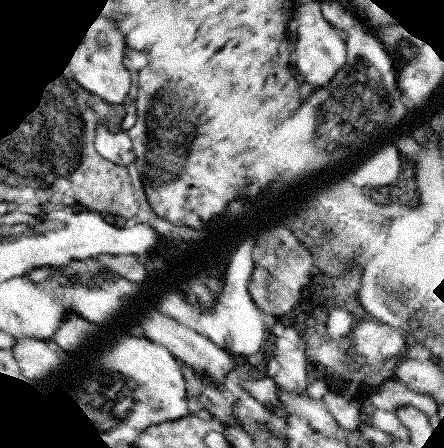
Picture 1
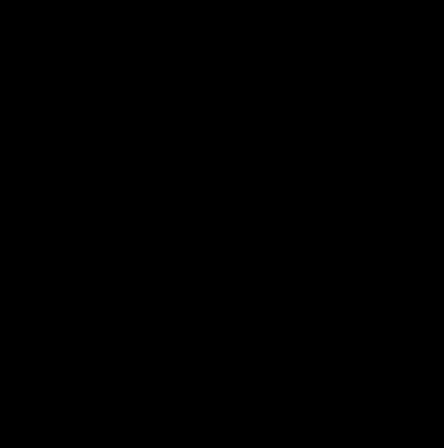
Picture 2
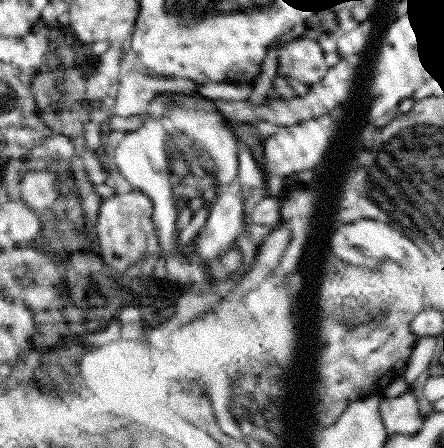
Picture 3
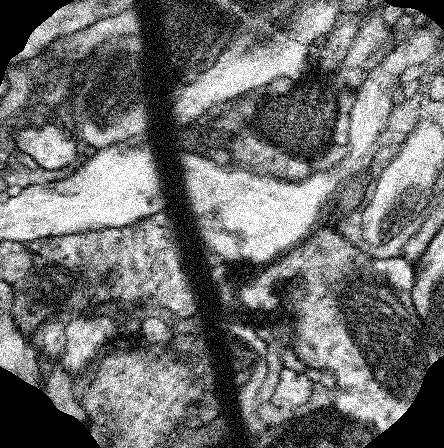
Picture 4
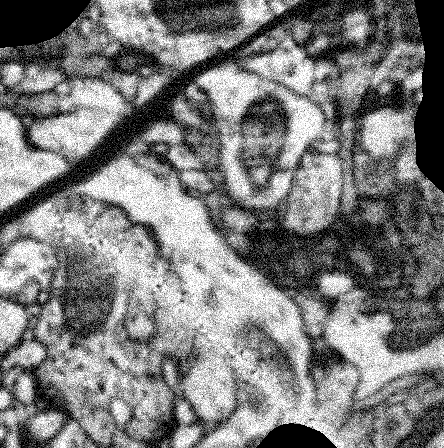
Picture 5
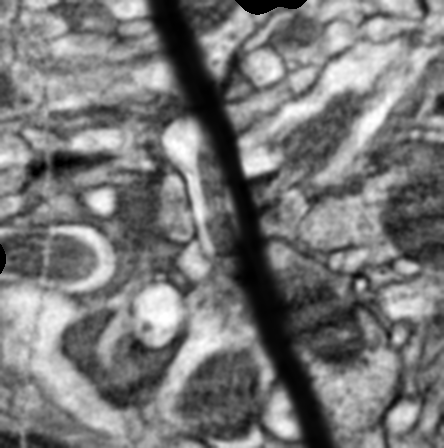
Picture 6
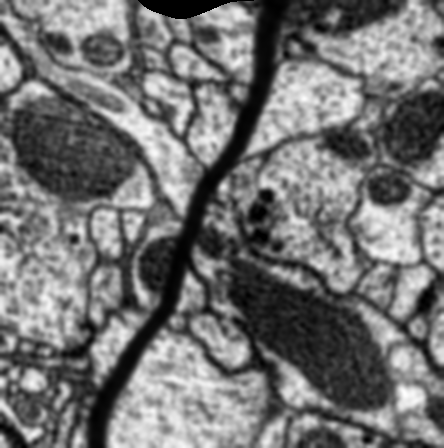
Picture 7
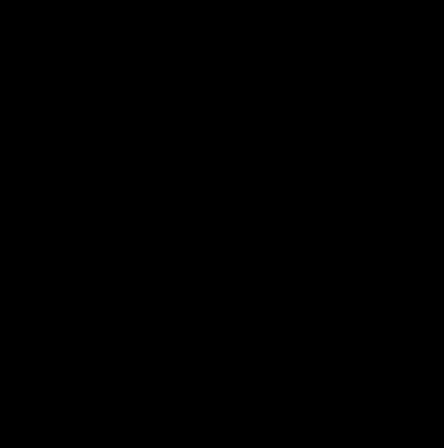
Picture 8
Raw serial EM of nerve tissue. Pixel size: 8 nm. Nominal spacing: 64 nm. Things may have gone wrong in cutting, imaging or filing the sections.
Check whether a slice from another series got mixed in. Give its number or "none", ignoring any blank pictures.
7

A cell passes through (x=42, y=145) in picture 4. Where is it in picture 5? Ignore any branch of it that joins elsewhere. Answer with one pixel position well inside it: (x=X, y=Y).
(x=211, y=392)

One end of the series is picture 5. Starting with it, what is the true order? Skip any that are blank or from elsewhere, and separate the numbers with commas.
5, 3, 1, 6, 4

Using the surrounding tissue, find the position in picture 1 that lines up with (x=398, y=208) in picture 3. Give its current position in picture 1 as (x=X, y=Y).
(x=73, y=142)

